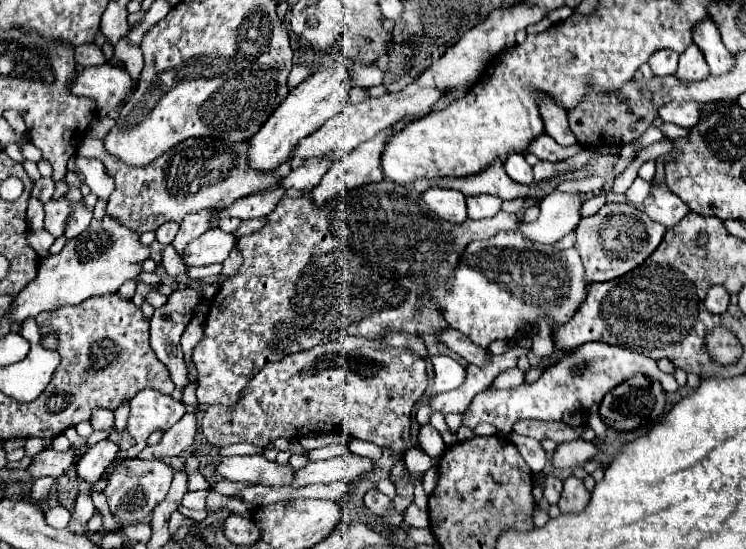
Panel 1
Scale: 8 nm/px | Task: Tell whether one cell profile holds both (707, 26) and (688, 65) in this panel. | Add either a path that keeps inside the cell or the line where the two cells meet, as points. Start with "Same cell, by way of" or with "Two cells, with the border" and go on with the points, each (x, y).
Two cells, with the border (693, 44), (696, 44), (700, 48), (700, 51), (702, 51), (702, 53), (704, 54), (707, 64), (709, 65), (711, 76)

